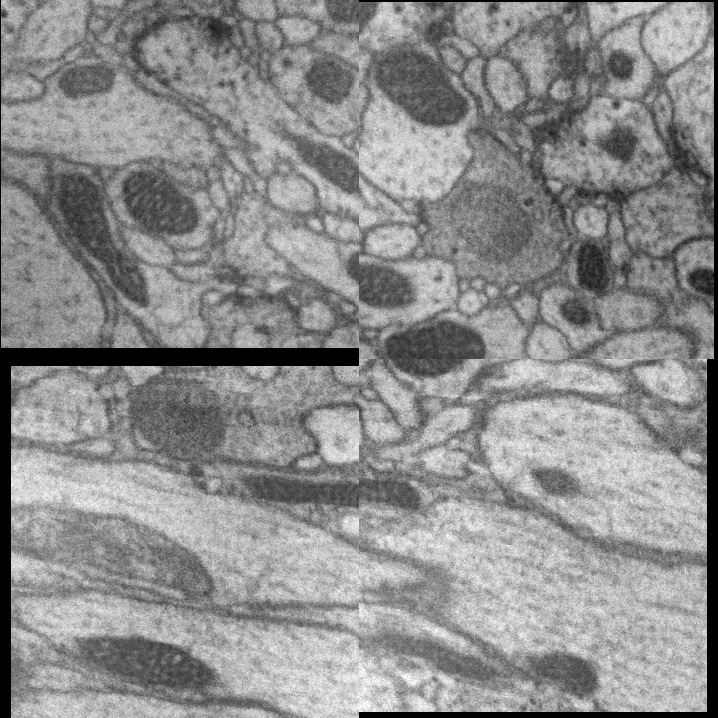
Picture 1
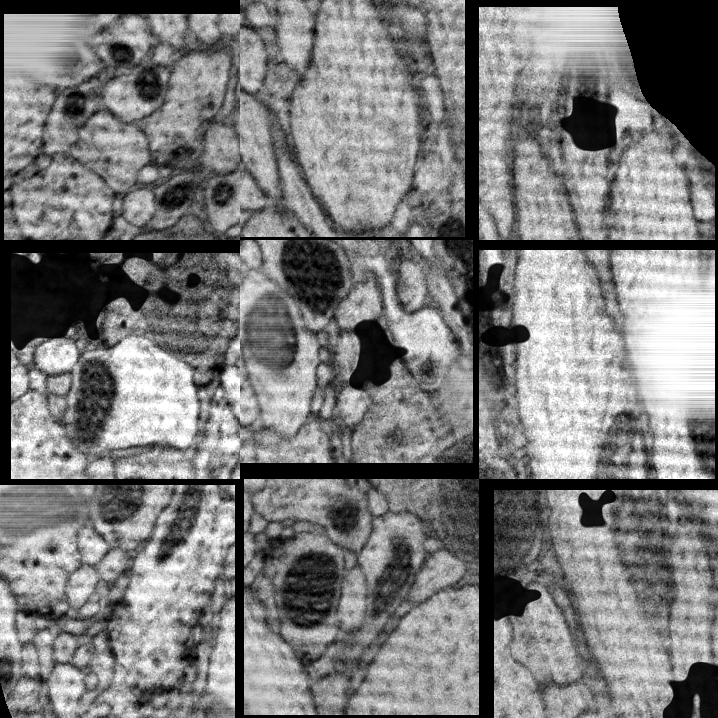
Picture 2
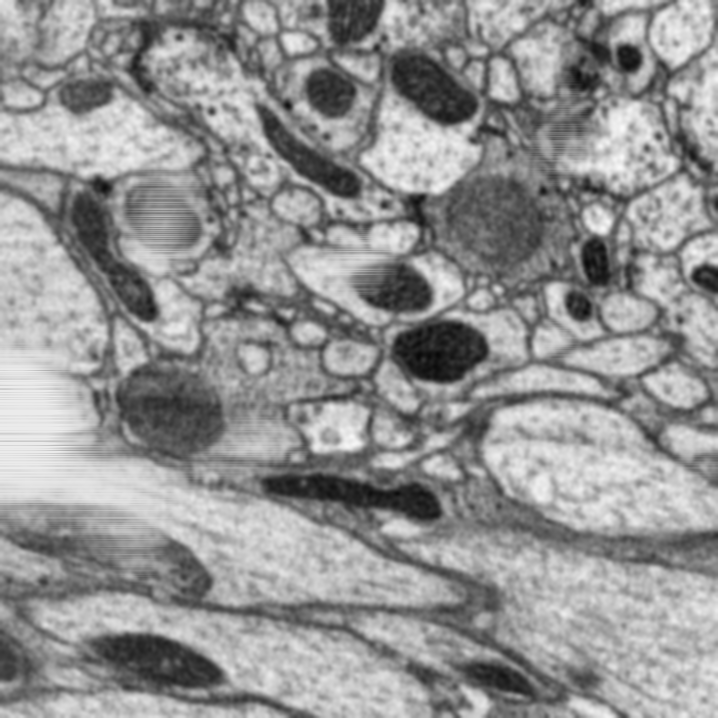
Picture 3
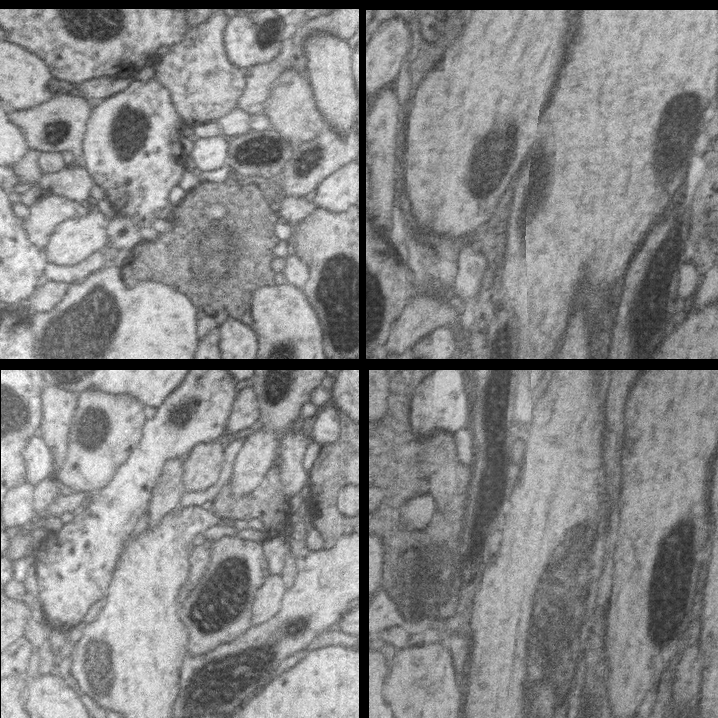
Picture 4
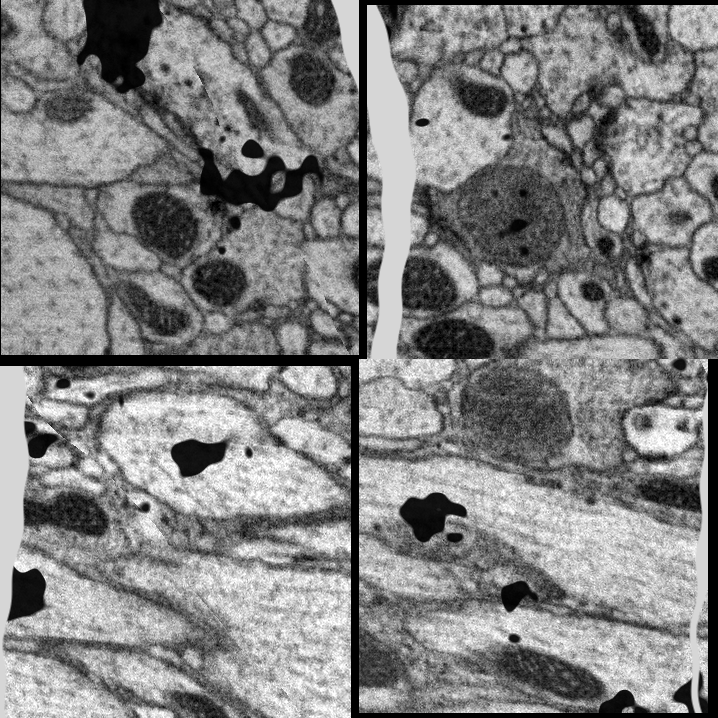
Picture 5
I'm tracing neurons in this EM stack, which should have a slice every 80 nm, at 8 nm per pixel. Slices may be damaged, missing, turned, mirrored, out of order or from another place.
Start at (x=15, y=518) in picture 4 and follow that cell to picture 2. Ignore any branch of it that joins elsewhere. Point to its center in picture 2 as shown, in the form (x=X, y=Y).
(x=81, y=582)

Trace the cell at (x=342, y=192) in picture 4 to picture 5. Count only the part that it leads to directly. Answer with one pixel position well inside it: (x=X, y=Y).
(x=562, y=325)

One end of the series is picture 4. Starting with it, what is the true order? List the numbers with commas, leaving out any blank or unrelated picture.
4, 1, 3, 2, 5

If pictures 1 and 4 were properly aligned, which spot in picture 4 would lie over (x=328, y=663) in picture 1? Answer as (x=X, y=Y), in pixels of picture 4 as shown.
(x=670, y=384)

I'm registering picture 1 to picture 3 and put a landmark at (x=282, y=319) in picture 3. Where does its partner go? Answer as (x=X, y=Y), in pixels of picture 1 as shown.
(x=283, y=307)

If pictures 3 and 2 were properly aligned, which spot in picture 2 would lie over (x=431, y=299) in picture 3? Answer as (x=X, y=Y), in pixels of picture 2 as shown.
(x=269, y=301)

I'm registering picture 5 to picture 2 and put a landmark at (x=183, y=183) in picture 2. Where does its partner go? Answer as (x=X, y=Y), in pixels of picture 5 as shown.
(x=614, y=263)

